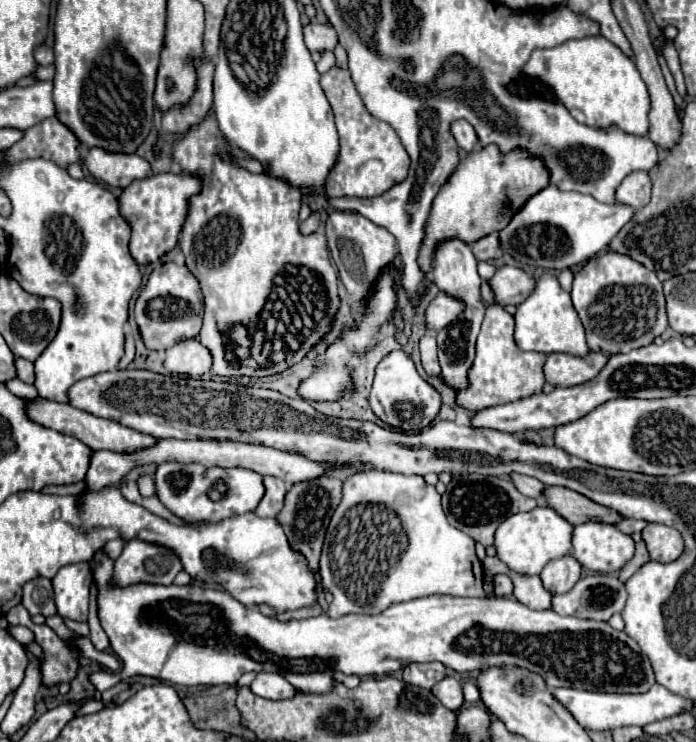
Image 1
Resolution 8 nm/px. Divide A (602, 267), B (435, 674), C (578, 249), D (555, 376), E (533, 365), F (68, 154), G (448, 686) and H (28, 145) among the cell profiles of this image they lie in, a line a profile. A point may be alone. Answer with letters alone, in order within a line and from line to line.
A
B
C
D
E
F H
G

